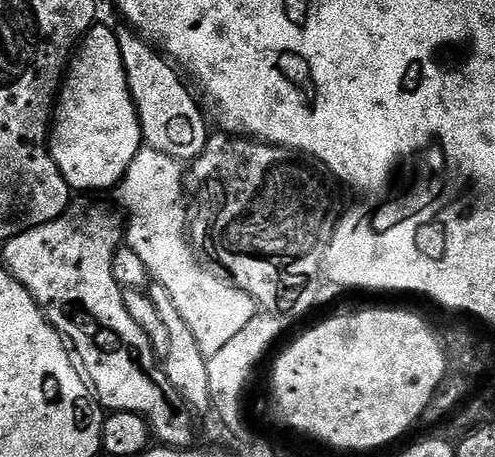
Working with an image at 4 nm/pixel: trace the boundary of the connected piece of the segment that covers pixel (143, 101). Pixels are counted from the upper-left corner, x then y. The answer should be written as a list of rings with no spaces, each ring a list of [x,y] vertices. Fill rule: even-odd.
[[[131,28],[120,29],[118,35],[125,76],[139,112],[144,143],[157,152],[165,152],[165,156],[178,158],[184,164],[190,163],[190,158],[191,161],[198,159],[207,147],[209,129],[203,119],[204,107],[195,103],[192,87],[179,79],[180,71],[144,35]]]

